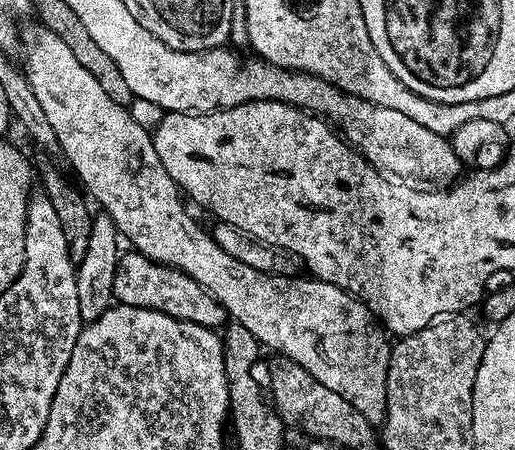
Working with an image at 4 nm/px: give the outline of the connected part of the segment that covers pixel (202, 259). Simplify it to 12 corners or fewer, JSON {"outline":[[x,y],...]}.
{"outline":[[48,25],[25,79],[84,193],[134,251],[385,414],[391,342],[319,278],[227,256],[153,135]]}

